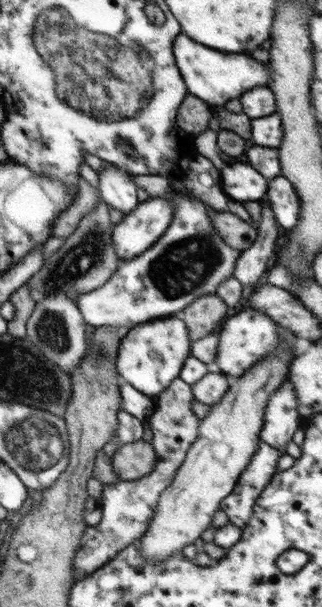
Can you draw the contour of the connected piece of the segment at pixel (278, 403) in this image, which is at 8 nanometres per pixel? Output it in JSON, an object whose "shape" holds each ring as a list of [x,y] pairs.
{"shape":[[[288,379],[282,382],[282,386],[268,399],[259,439],[280,451],[280,455],[284,455],[285,446],[292,440],[296,431],[302,428],[302,425],[296,390]]]}

